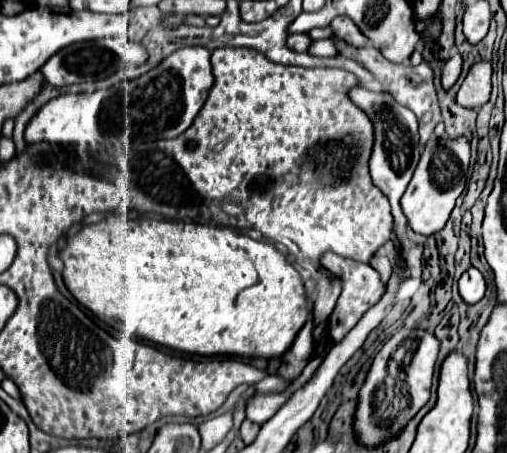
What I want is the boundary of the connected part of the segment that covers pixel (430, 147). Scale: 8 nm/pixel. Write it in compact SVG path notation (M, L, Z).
M432 136L420 156L418 168L400 200L402 212L408 218L408 224L414 232L430 236L444 228L456 198L466 188L466 176L470 168L470 140L466 136L458 136L452 140L438 140Z

